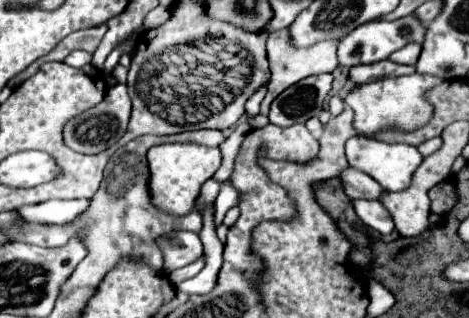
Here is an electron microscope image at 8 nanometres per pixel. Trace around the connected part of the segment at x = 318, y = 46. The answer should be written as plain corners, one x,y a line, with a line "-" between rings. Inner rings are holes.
285,28
269,34
266,42
267,57
269,60
269,68
271,72
271,81
267,85
267,95
260,105
260,114
268,116
269,105
271,101
285,91
287,87
295,85
297,81
309,77
309,75
319,75
319,73
331,73
339,63
337,63
337,43
339,41
321,41
315,43
313,47
303,47
303,49
295,49
290,44
289,28
-
263,109
263,111
261,111

